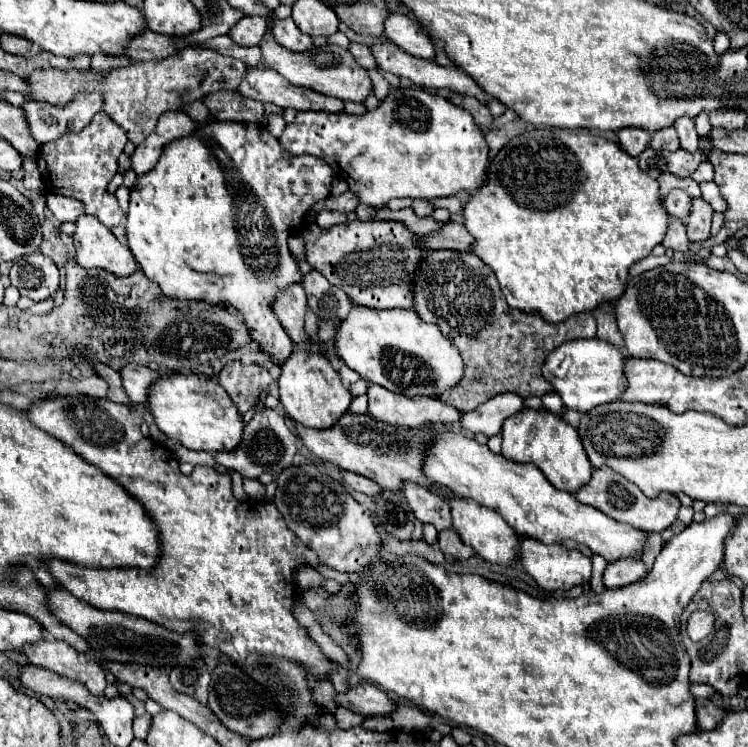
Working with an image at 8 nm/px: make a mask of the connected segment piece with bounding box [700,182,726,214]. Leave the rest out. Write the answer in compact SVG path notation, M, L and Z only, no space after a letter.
M702 182L700 184L700 188L702 188L702 198L716 210L716 212L724 212L724 206L726 206L726 202L724 202L724 198L722 198L722 194L716 190L718 186L714 184L714 182Z

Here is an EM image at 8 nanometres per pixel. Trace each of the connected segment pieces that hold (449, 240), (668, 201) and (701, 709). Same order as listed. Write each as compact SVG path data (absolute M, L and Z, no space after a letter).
M446 222L442 230L424 236L424 246L432 250L454 250L454 252L472 252L474 238L466 226L456 222Z
M672 190L666 198L664 198L664 206L668 210L670 216L678 218L678 220L686 220L690 214L690 206L692 206L692 198L684 192L684 190Z
M700 698L700 700L696 700L696 714L698 714L700 730L716 730L718 724L728 714L728 710L722 706L716 706L708 698Z

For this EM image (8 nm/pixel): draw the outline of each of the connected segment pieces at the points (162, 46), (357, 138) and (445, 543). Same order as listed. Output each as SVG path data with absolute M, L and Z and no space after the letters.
M148 32L142 36L136 36L128 44L128 56L134 60L164 60L172 54L176 54L182 46L182 40L178 36Z
M392 88L388 98L372 112L366 112L364 116L352 116L352 114L326 114L326 112L298 112L294 122L286 126L282 138L280 138L280 144L292 152L292 154L312 154L312 156L318 156L318 158L324 158L336 176L344 178L348 182L348 186L352 190L356 190L356 194L360 194L360 202L364 204L370 204L370 206L384 206L388 200L392 198L424 198L424 200L434 200L434 198L444 198L444 196L454 196L458 192L474 192L478 190L484 182L486 182L486 174L488 174L488 144L484 140L484 134L482 130L476 126L472 114L468 114L464 108L452 104L450 100L438 96L438 94L430 94L426 90L414 90L414 88Z
M440 530L438 532L438 546L444 554L458 558L458 560L466 560L474 554L474 550L460 540L456 530Z

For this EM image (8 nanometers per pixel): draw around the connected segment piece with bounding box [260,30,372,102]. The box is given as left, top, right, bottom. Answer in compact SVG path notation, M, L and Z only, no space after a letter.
M268 30L268 34L264 36L264 42L260 42L260 48L262 48L264 64L270 66L270 68L274 68L276 72L280 72L284 78L288 78L296 86L304 86L304 88L316 90L320 94L334 96L338 100L350 100L350 102L364 102L372 94L372 80L368 76L368 70L364 70L362 66L358 66L356 60L352 58L352 54L346 48L342 48L342 46L326 44L322 48L312 48L312 50L306 50L306 52L300 52L300 54L292 54L290 50L284 50L282 46L276 46L276 42L272 42L272 34Z

